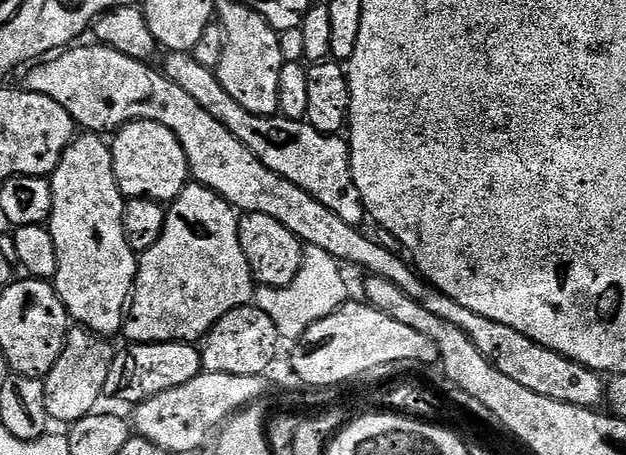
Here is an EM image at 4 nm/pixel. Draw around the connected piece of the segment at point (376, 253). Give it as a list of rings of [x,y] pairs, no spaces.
[[[95,42],[83,44],[69,46],[59,54],[29,67],[28,77],[22,80],[23,87],[34,94],[46,94],[54,98],[54,102],[58,102],[58,106],[62,106],[62,110],[66,110],[66,114],[70,114],[76,125],[85,133],[107,134],[106,132],[109,132],[112,134],[124,125],[134,123],[135,120],[149,120],[166,126],[176,135],[186,154],[191,179],[197,184],[214,190],[223,200],[230,202],[233,208],[241,213],[257,212],[266,214],[266,218],[278,218],[278,222],[282,222],[286,230],[293,232],[300,239],[301,244],[318,246],[318,250],[326,250],[326,254],[339,260],[341,265],[353,264],[356,268],[365,268],[365,273],[394,282],[406,294],[410,294],[410,298],[426,306],[426,310],[438,314],[438,318],[443,318],[446,322],[461,328],[474,342],[474,346],[478,346],[478,354],[482,354],[497,370],[506,374],[506,378],[518,382],[518,386],[526,386],[526,390],[534,390],[534,394],[542,394],[542,398],[550,398],[554,402],[566,402],[570,406],[579,408],[596,410],[605,403],[606,380],[601,373],[592,372],[586,366],[554,350],[546,350],[546,346],[538,346],[538,342],[526,338],[526,334],[518,334],[518,330],[510,326],[502,326],[502,322],[494,322],[490,318],[482,318],[482,314],[474,314],[474,310],[462,306],[462,302],[454,302],[454,298],[447,296],[442,289],[429,284],[419,271],[409,261],[408,265],[398,253],[391,252],[386,245],[379,244],[376,240],[371,240],[366,233],[360,232],[364,230],[357,225],[342,222],[342,218],[338,218],[334,210],[326,210],[326,206],[322,206],[318,198],[310,198],[310,194],[306,194],[302,186],[294,186],[294,182],[286,182],[286,178],[262,166],[262,162],[258,162],[258,158],[254,158],[254,154],[250,154],[250,150],[246,150],[246,146],[238,142],[238,138],[234,138],[234,134],[230,134],[230,130],[226,130],[226,126],[222,126],[218,118],[210,118],[210,114],[206,114],[206,110],[202,110],[202,106],[198,106],[198,102],[194,102],[194,98],[190,98],[190,94],[186,94],[182,86],[170,82],[170,78],[165,76],[163,71],[156,69],[155,72],[154,69],[148,68],[152,66],[145,61],[130,58],[118,50],[107,48],[105,44]]]

